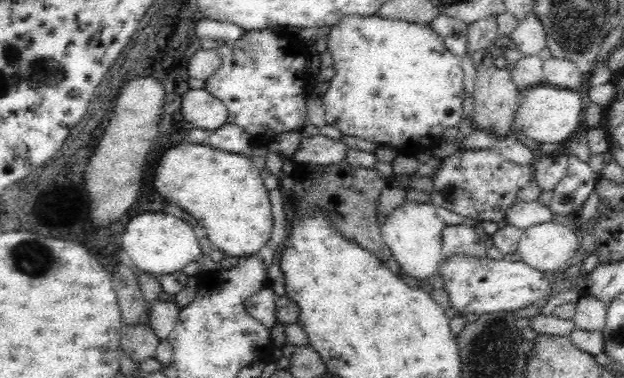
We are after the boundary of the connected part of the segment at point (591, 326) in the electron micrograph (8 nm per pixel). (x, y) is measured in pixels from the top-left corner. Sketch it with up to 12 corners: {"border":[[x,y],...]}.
{"border":[[597,296],[575,301],[577,329],[602,331],[608,304]]}

